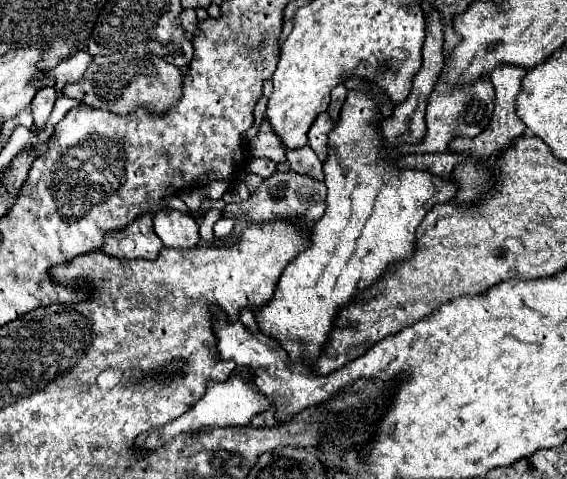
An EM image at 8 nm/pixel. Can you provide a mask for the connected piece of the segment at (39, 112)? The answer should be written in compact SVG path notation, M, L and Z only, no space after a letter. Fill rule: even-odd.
M42 87L42 89L36 93L36 97L32 99L32 103L30 103L32 115L34 115L34 129L32 129L32 131L34 131L36 135L40 135L40 133L44 131L46 121L48 121L52 109L54 109L56 99L58 99L58 93L56 93L54 87Z

